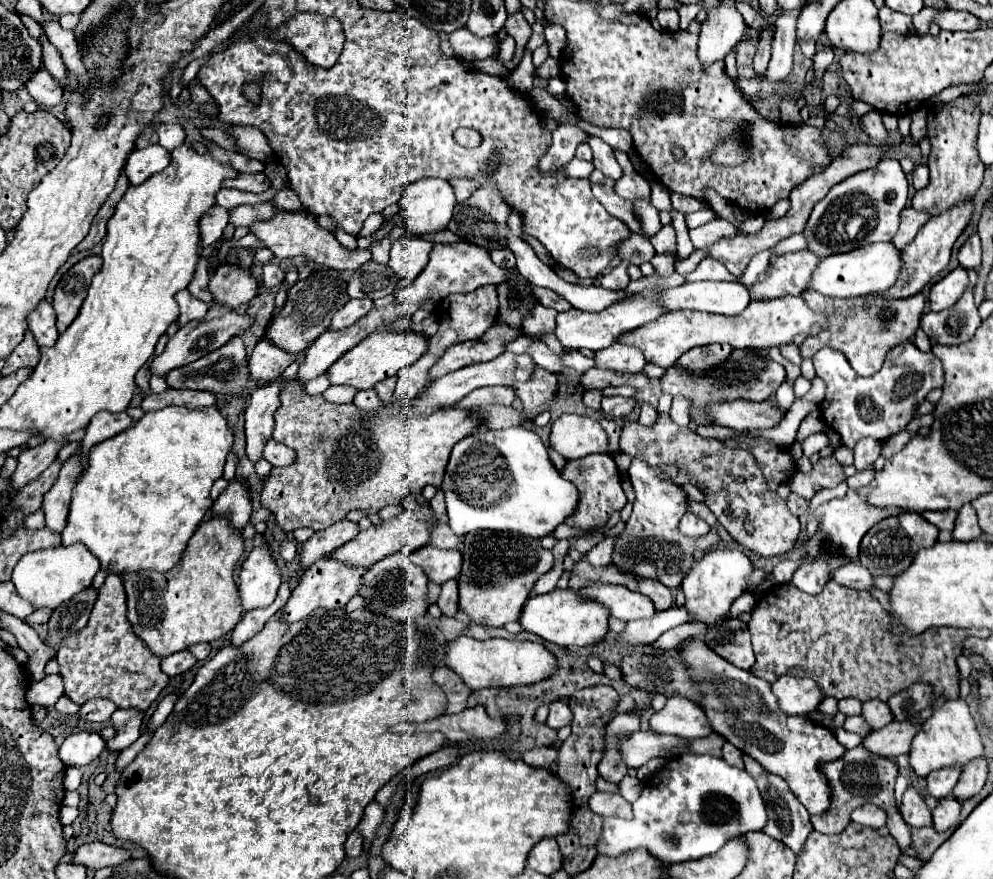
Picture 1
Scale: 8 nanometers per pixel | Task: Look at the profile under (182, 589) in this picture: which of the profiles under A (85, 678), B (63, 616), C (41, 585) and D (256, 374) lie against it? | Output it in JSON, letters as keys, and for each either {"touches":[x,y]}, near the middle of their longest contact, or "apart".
{"A":{"touches":[131,624]},"B":"apart","C":"apart","D":"apart"}

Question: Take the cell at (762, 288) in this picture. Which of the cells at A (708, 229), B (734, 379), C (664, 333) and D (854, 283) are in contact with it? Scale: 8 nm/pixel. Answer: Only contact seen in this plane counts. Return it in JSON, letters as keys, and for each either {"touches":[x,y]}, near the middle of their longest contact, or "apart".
{"A":"apart","B":"apart","C":{"touches":[776,297]},"D":{"touches":[812,273]}}

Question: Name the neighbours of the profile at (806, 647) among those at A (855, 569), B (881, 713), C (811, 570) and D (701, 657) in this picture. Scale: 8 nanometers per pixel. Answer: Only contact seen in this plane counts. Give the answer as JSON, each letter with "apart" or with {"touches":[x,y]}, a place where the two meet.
{"A":{"touches":[847,587]},"B":{"touches":[877,699]},"C":{"touches":[808,593]},"D":{"touches":[759,677]}}

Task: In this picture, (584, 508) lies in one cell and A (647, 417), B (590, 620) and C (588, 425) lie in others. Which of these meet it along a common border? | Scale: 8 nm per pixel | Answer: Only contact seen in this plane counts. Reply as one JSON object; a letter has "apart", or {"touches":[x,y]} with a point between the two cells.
{"A":"apart","B":"apart","C":{"touches":[588,455]}}

